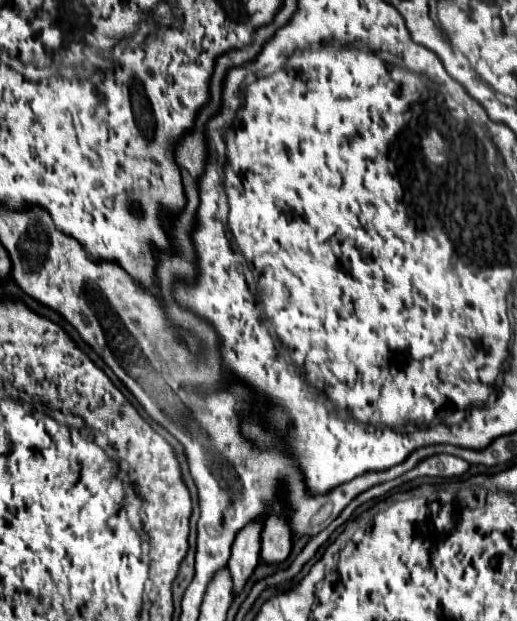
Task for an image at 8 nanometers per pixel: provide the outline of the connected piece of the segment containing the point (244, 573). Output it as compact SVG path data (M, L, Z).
M257 518L235 536L235 542L231 548L231 558L227 564L231 570L235 594L239 594L243 590L247 578L251 576L251 572L255 570L255 566L259 562L261 530L263 530L263 522L261 522L261 518Z

